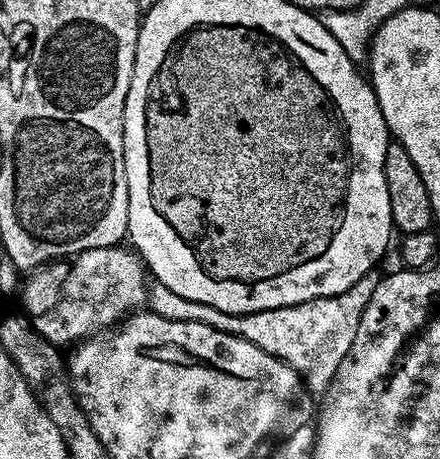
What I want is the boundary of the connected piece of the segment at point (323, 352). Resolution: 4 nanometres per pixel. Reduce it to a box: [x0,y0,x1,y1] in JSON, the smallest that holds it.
[147,272,378,395]

